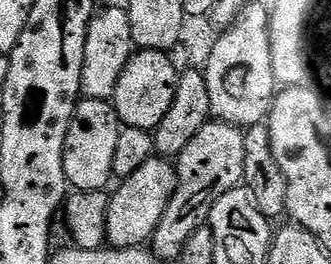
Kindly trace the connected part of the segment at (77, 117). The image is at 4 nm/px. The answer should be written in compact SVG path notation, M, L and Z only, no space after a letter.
M80 98L79 102L75 105L75 112L73 117L69 121L69 133L65 137L65 153L63 154L63 160L65 161L65 177L67 178L68 184L74 190L77 191L102 191L108 185L107 182L112 182L113 176L111 170L113 169L113 153L117 150L117 137L121 130L121 124L119 122L119 114L115 112L114 106L108 100L105 99L85 99Z

